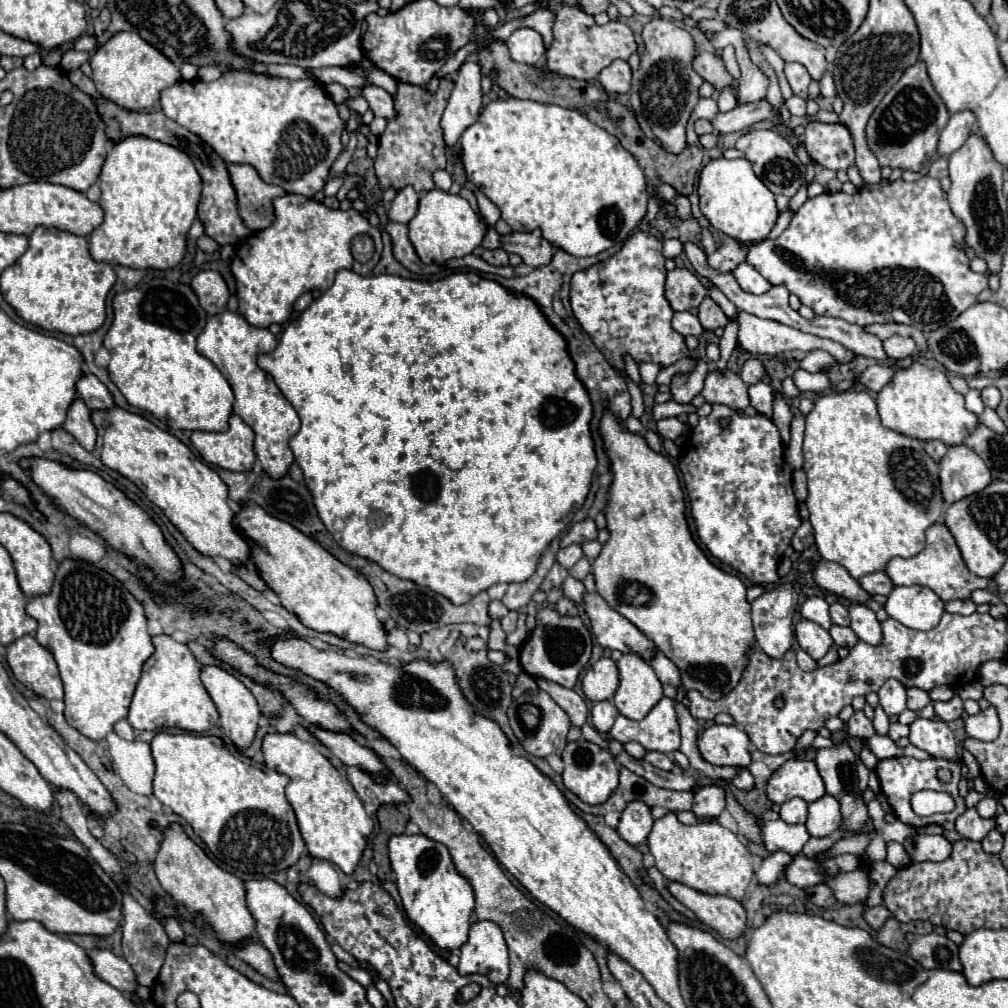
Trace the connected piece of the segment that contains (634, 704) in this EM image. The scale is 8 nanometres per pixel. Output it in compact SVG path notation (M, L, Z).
M634 653L622 655L618 661L618 671L620 687L616 689L614 705L624 717L640 721L664 697L662 683L654 669Z

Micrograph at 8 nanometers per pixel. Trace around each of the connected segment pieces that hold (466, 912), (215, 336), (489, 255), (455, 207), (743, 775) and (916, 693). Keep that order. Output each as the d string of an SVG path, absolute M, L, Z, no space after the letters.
M394 835L388 843L388 853L392 871L396 873L398 893L410 921L418 925L436 947L448 951L460 949L468 939L470 915L474 911L474 891L454 869L448 849L424 835Z
M226 309L206 319L206 327L198 335L196 343L198 343L198 351L204 357L208 357L230 383L234 391L234 413L240 415L244 423L252 427L256 435L254 453L258 461L262 463L262 469L270 477L280 479L282 475L288 473L288 467L294 461L288 441L298 433L300 419L294 407L288 403L288 399L282 395L282 391L274 383L274 379L256 365L256 357L260 353L268 353L276 347L276 337L268 329L250 325L244 319L244 315L240 315L238 311Z
M484 249L484 251L482 251L482 259L484 259L486 263L490 263L490 265L496 265L496 267L508 265L508 253L506 253L504 249L494 249L494 251Z
M432 189L420 197L420 207L416 217L408 223L410 241L422 259L422 263L446 263L456 257L470 255L476 247L482 245L482 239L488 231L486 221L474 211L466 199L452 195L440 189Z
M738 771L734 777L732 777L732 785L738 787L738 789L752 789L754 787L754 777L750 775L750 771Z
M916 687L908 689L908 709L920 711L920 709L924 709L928 703L932 703L932 701L930 701L930 697L928 697L926 691L916 689Z

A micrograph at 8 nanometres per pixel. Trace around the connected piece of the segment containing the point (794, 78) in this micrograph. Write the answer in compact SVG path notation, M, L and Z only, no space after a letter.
M786 63L786 79L790 83L790 87L794 89L794 95L798 97L808 97L808 85L810 85L810 75L806 71L804 65L800 63Z

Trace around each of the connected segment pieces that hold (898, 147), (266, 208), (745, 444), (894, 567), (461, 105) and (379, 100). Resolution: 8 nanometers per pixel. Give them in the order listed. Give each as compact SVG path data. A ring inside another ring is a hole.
M918 61L884 95L884 99L872 113L866 127L868 147L876 155L880 167L920 171L934 157L940 131L946 127L948 119L950 113L942 103L940 95L934 91L926 73L926 65Z
M230 165L228 171L238 195L240 217L244 223L254 231L270 227L274 223L272 201L286 195L286 191L278 185L264 183L250 165Z
M712 405L712 413L708 417L700 417L698 425L686 437L680 457L680 471L700 541L712 557L730 565L756 585L780 581L778 563L802 523L798 515L798 501L792 491L792 471L784 465L782 451L784 447L778 429L764 415L746 417L726 405ZM722 419L728 419L726 427L720 425Z
M934 523L926 529L926 547L918 555L910 557L910 559L892 557L886 563L884 573L890 577L890 581L894 585L924 585L924 587L932 589L942 601L970 599L972 591L988 589L988 585L990 585L988 579L982 579L968 571L958 545L954 543L954 537L944 523Z
M462 63L458 77L454 81L454 91L444 109L440 127L444 131L446 147L458 153L458 139L466 127L470 127L482 109L482 89L480 89L482 71L478 63Z
M366 85L362 89L362 97L366 97L366 101L370 103L370 109L374 111L376 117L384 117L384 119L394 119L398 113L394 109L394 99L388 91L384 91L382 87L376 85Z

